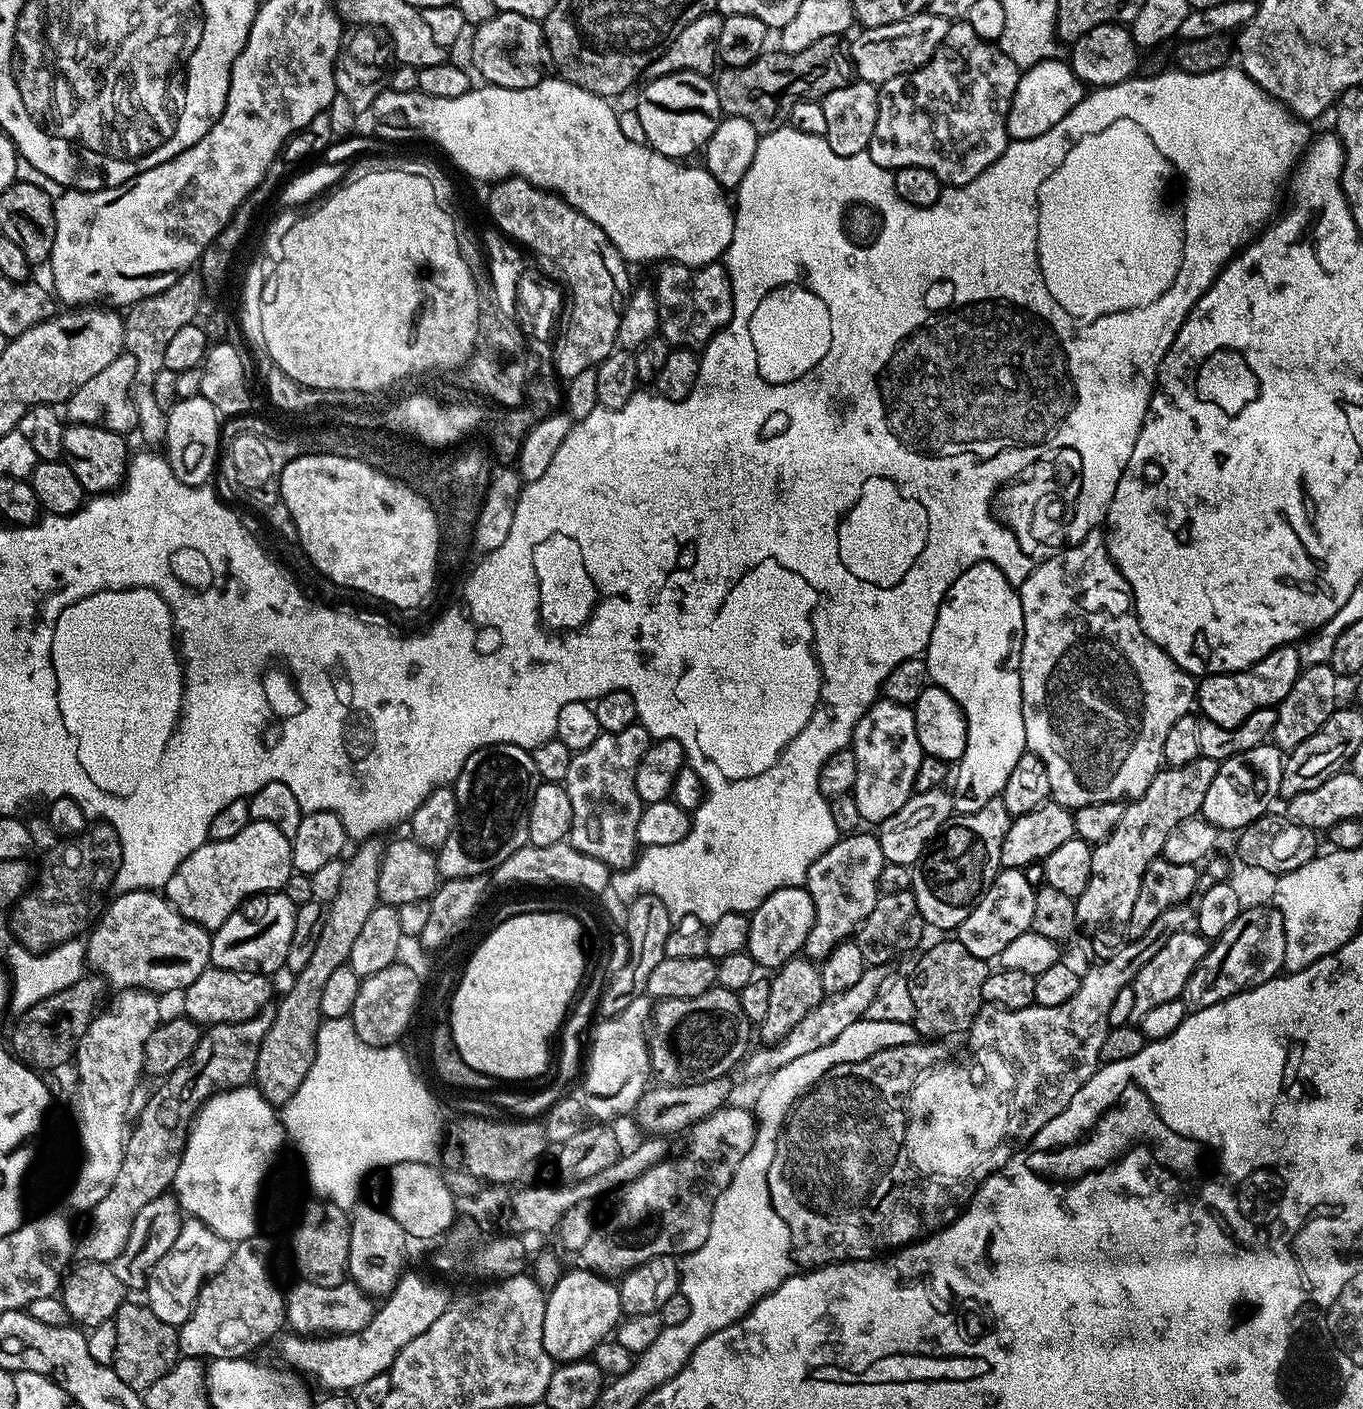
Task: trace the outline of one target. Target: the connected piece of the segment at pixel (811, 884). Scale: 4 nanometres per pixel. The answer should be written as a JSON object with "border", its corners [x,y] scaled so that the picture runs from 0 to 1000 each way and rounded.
{"border":[[[629,589],[624,592],[619,592],[614,595],[606,606],[603,606],[600,610],[593,615],[593,623],[591,630],[593,634],[597,640],[597,656],[594,657],[594,661],[591,663],[588,676],[592,681],[596,683],[604,683],[611,674],[623,666],[630,659],[632,653],[635,653],[641,646],[643,637],[646,635],[645,622],[650,614],[647,600],[646,600],[645,593],[640,593],[635,589]]]}

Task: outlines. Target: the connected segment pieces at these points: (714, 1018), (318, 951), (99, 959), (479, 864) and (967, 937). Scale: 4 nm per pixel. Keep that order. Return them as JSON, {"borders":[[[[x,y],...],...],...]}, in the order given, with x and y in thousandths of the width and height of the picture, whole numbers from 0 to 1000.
{"borders":[[[[528,700],[522,701],[518,705],[512,705],[512,708],[494,708],[494,710],[485,710],[478,716],[478,723],[477,725],[477,732],[474,736],[474,743],[475,745],[475,754],[479,764],[482,764],[484,769],[514,769],[517,767],[525,767],[527,762],[531,762],[533,758],[537,758],[545,753],[547,747],[550,746],[550,740],[549,737],[553,735],[552,727],[547,722],[547,720],[543,713],[543,708],[539,704],[533,703]]],[[[276,595],[266,597],[262,601],[264,603],[258,608],[257,608],[258,607],[255,608],[252,620],[251,620],[251,629],[248,631],[248,634],[245,634],[244,641],[240,642],[238,649],[238,656],[236,657],[235,662],[233,663],[233,671],[230,671],[230,678],[227,679],[227,683],[225,683],[225,688],[216,691],[215,696],[217,696],[215,697],[214,702],[206,708],[205,713],[202,713],[200,719],[200,727],[195,734],[195,737],[192,737],[192,740],[191,740],[186,764],[187,771],[191,773],[191,776],[200,785],[211,784],[213,778],[219,774],[219,771],[222,771],[222,768],[230,754],[232,732],[236,726],[235,720],[236,700],[239,700],[239,697],[242,695],[242,691],[245,691],[245,688],[255,685],[257,680],[257,674],[260,672],[260,668],[263,666],[263,663],[269,654],[269,651],[271,649],[271,646],[274,646],[276,642],[280,641],[279,632],[277,632],[277,620],[282,611],[282,600],[281,598],[278,599],[279,598]]],[[[117,632],[89,633],[84,637],[86,639],[83,642],[81,639],[76,645],[75,649],[70,654],[63,667],[64,686],[79,696],[81,700],[83,698],[85,703],[105,703],[115,705],[129,703],[131,705],[139,701],[142,694],[145,694],[145,691],[148,691],[154,686],[156,666],[153,659],[135,651]]],[[[362,528],[351,532],[340,542],[337,551],[333,555],[336,576],[335,586],[330,589],[330,595],[321,603],[321,619],[329,625],[342,624],[346,622],[363,620],[364,615],[377,603],[387,598],[387,573],[393,562],[395,551],[392,546],[390,533],[379,528]]],[[[734,616],[729,623],[726,630],[719,635],[716,642],[712,646],[712,649],[709,649],[704,658],[701,659],[701,666],[704,667],[706,671],[709,671],[709,674],[712,674],[712,677],[715,677],[715,680],[723,683],[730,682],[735,677],[735,674],[738,674],[738,671],[741,671],[741,669],[744,669],[744,666],[747,666],[747,663],[753,663],[756,661],[759,654],[759,637],[760,630],[753,623],[751,617]]]]}

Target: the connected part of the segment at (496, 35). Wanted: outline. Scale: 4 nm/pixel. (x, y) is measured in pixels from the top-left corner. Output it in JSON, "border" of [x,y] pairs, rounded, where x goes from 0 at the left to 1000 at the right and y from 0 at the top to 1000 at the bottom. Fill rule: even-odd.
{"border":[[[365,8],[357,16],[348,18],[346,26],[346,45],[349,48],[348,53],[353,54],[356,60],[362,62],[373,62],[374,64],[386,64],[395,61],[404,51],[404,40],[402,31],[399,29],[398,16],[392,13],[386,13],[386,10]]]}

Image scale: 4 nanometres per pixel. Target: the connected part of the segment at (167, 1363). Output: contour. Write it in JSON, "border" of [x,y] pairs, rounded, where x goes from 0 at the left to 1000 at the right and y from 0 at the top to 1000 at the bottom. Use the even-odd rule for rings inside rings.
{"border":[[[106,924],[89,925],[84,936],[87,944],[87,958],[84,961],[81,970],[85,972],[87,978],[90,978],[92,984],[105,989],[106,986],[113,984],[113,981],[116,981],[116,978],[119,978],[119,975],[124,974],[130,965],[133,965],[130,943],[127,940],[119,938],[119,935],[116,935],[116,933],[111,931]]]}

